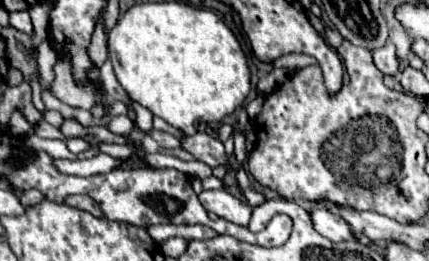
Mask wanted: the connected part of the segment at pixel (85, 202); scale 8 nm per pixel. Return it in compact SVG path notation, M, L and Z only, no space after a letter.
M68 195L68 197L64 199L64 203L70 205L70 207L76 207L76 209L88 211L88 213L92 213L94 217L102 217L100 207L98 207L96 201L92 201L90 197L84 197L84 195Z

